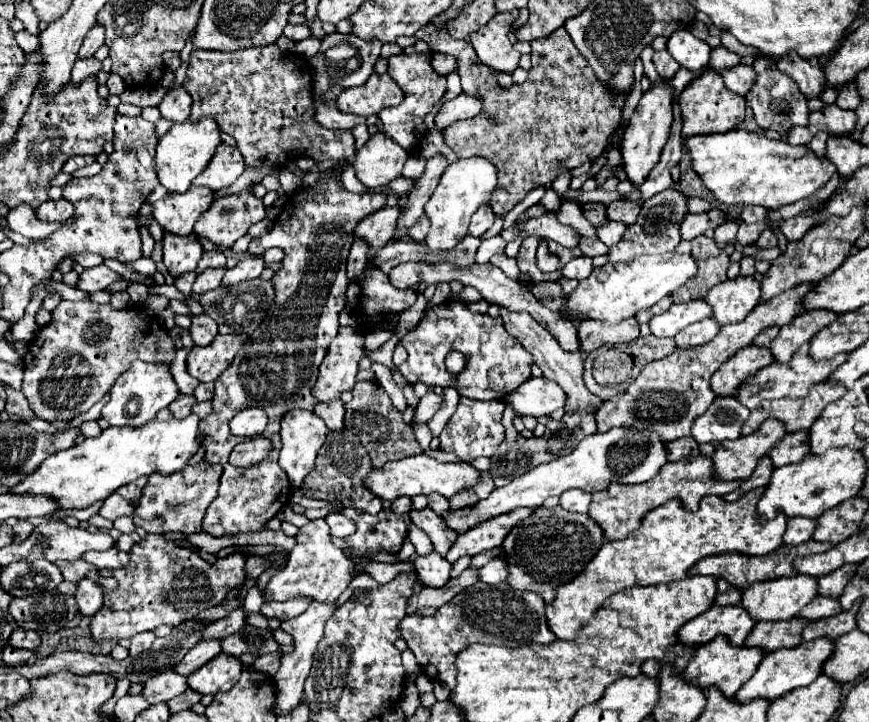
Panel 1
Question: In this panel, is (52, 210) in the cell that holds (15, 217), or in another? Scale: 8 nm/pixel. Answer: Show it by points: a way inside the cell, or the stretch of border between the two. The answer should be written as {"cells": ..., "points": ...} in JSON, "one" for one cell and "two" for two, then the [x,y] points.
{"cells":"two","points":[[34,210],[36,216],[39,219],[41,219],[41,221],[65,222],[67,219],[69,219],[69,217],[73,216]]}

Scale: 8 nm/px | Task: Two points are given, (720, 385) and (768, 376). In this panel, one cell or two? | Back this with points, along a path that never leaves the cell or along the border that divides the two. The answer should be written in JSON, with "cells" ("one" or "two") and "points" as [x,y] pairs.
{"cells":"two","points":[[734,396],[740,390],[740,386],[742,382],[745,382],[745,379],[756,375],[757,371],[775,361]]}

